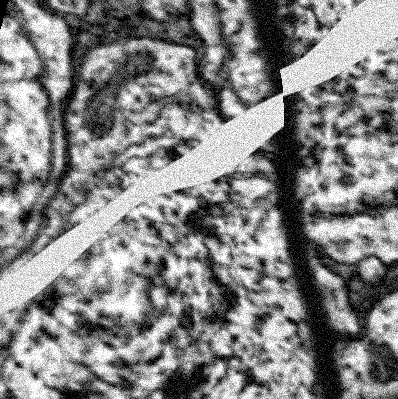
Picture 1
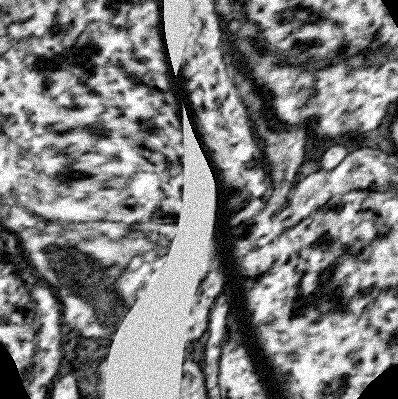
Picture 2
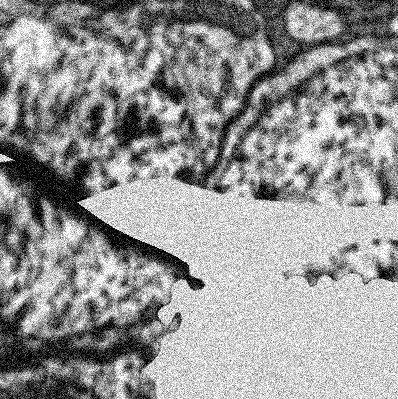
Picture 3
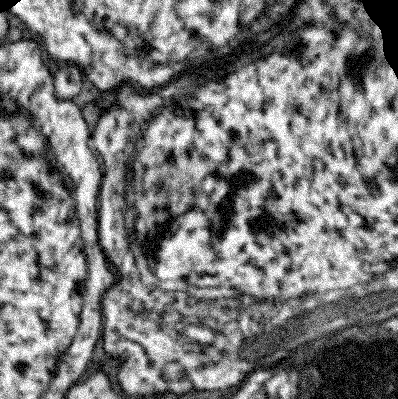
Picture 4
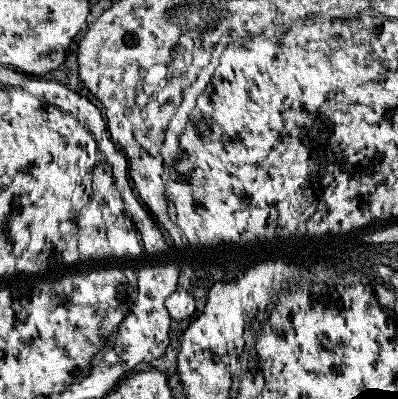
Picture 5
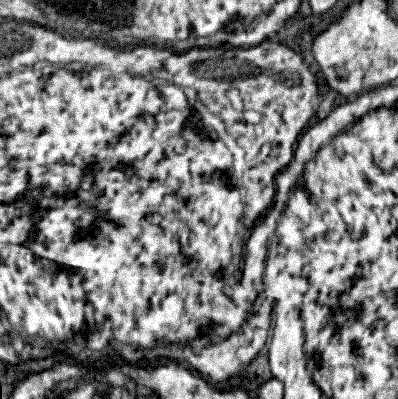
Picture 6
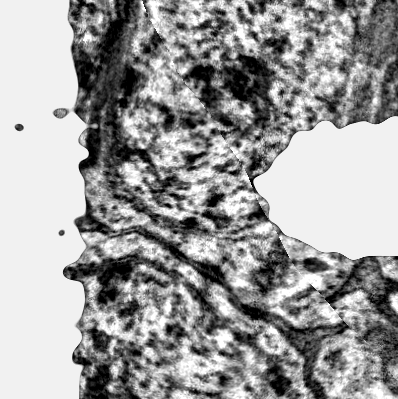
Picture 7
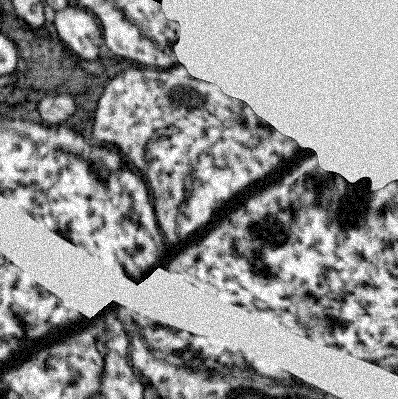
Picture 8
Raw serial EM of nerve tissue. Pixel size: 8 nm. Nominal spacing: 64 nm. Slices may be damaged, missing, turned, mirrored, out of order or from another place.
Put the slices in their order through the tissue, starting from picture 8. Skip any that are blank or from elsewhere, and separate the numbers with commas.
8, 1, 3, 2, 6, 5, 7, 4

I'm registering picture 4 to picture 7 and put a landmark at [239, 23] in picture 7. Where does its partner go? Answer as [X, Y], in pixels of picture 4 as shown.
[316, 182]

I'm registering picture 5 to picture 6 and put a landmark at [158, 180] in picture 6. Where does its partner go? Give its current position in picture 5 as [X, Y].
[260, 168]

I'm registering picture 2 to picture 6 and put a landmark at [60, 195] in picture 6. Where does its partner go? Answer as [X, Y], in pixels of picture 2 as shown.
[82, 68]

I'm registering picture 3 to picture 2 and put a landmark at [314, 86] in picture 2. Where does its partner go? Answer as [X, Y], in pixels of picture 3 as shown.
[125, 381]

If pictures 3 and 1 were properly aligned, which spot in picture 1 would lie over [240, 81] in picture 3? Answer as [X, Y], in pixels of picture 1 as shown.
[188, 86]

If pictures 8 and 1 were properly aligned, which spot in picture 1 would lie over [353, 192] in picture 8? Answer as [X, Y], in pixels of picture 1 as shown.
[187, 382]

